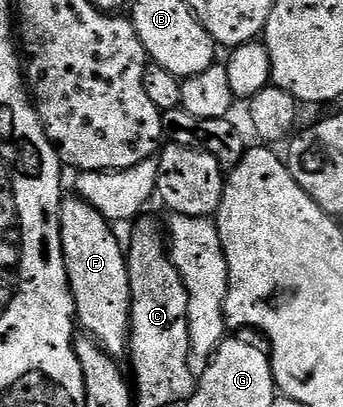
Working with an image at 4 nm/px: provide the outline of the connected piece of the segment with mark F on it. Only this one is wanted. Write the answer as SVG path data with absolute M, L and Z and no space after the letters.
M80 198L62 199L61 202L61 245L65 255L65 269L69 288L73 291L73 304L77 307L76 323L81 324L86 333L92 336L110 356L121 358L129 347L129 315L131 314L131 286L129 285L129 265L127 252L113 233L114 225L95 210L87 201Z

